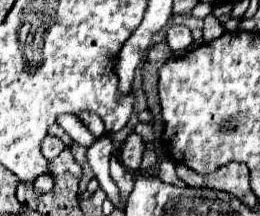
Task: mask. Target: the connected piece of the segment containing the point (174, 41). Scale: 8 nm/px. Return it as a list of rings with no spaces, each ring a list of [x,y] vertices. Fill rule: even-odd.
[[[171,25],[167,29],[167,45],[171,49],[187,49],[191,43],[193,43],[193,37],[191,37],[191,31],[185,27],[185,25]]]

